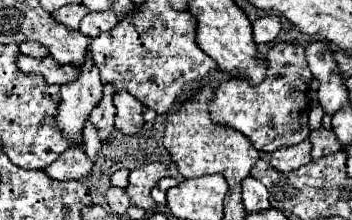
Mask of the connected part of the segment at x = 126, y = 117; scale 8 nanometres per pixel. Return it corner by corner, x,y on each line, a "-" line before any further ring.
116,91
114,105
116,105
116,129
126,135
138,133
144,125
142,113
146,107
138,99
128,95
128,91

